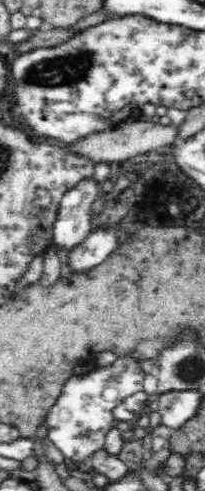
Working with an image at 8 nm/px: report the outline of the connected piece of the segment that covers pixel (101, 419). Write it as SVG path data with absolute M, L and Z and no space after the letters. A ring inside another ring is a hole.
M125 355L125 357L117 357L117 360L113 361L113 365L109 365L109 367L91 366L89 372L80 375L75 374L65 381L62 392L58 396L57 402L47 412L44 423L48 427L46 437L63 453L68 463L85 467L87 459L90 459L91 454L104 448L105 435L112 428L111 425L113 425L113 408L130 395L143 391L145 375L140 366L140 360L136 357L133 359L133 357Z

